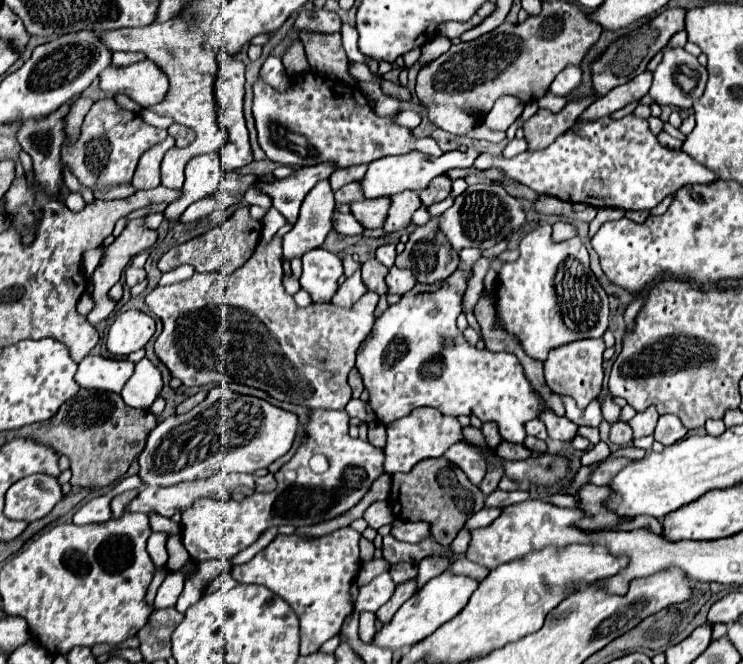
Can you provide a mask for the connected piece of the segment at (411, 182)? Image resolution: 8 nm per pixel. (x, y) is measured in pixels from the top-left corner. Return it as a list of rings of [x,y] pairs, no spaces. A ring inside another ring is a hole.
[[[468,148],[468,152],[450,150],[450,152],[444,152],[438,158],[428,158],[428,156],[424,156],[422,152],[416,152],[416,150],[412,150],[412,152],[404,154],[404,156],[384,156],[380,160],[374,160],[372,164],[368,164],[368,172],[366,172],[364,180],[362,180],[364,196],[366,198],[394,196],[394,194],[404,192],[404,190],[416,190],[416,192],[420,192],[420,190],[428,188],[428,184],[436,176],[440,176],[440,174],[452,170],[452,168],[470,168],[476,156],[478,156],[478,152],[472,150],[472,148]]]

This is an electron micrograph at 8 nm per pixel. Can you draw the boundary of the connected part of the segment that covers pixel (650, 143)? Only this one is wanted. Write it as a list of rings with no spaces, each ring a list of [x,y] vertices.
[[[632,114],[622,120],[606,116],[602,120],[574,126],[548,148],[522,152],[510,160],[480,154],[474,166],[502,168],[508,178],[538,194],[556,196],[566,202],[584,202],[596,208],[616,206],[622,210],[652,210],[684,184],[708,184],[716,180],[714,172],[692,160],[682,150],[660,146],[648,128],[648,122]]]

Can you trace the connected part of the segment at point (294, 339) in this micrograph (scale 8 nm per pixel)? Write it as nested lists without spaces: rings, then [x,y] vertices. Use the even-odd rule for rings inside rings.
[[[274,236],[272,242],[266,246],[266,248],[258,248],[252,258],[238,270],[234,270],[232,274],[224,276],[222,272],[206,272],[206,274],[194,274],[190,280],[186,282],[178,282],[178,284],[172,284],[172,286],[158,286],[154,288],[148,296],[146,296],[146,304],[150,306],[150,310],[162,318],[162,324],[164,324],[164,330],[162,334],[156,338],[156,356],[160,358],[160,362],[170,370],[170,374],[178,380],[182,380],[182,384],[186,386],[206,386],[206,384],[230,384],[230,382],[240,382],[240,384],[248,384],[248,386],[254,386],[254,388],[260,388],[264,392],[268,392],[272,398],[276,400],[286,400],[286,402],[294,402],[294,404],[302,404],[302,406],[308,406],[312,410],[342,410],[348,400],[352,398],[352,390],[348,386],[348,372],[350,368],[354,366],[354,360],[356,360],[356,350],[358,346],[362,344],[362,340],[368,336],[368,332],[372,330],[374,326],[374,308],[378,304],[378,294],[376,292],[366,292],[352,308],[336,308],[334,304],[310,304],[308,308],[298,308],[292,300],[292,296],[284,290],[284,284],[282,284],[282,260],[280,260],[280,238]],[[324,344],[344,344],[344,352],[342,352],[342,360],[340,358],[334,358],[330,356],[326,362],[320,362],[318,360],[318,354],[316,354],[316,348],[324,346]]]

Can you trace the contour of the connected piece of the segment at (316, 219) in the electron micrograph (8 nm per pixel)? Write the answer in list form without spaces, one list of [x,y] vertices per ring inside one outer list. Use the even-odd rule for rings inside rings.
[[[328,180],[318,182],[304,198],[298,222],[282,238],[282,260],[304,256],[308,250],[322,246],[326,234],[332,230],[334,192]]]

